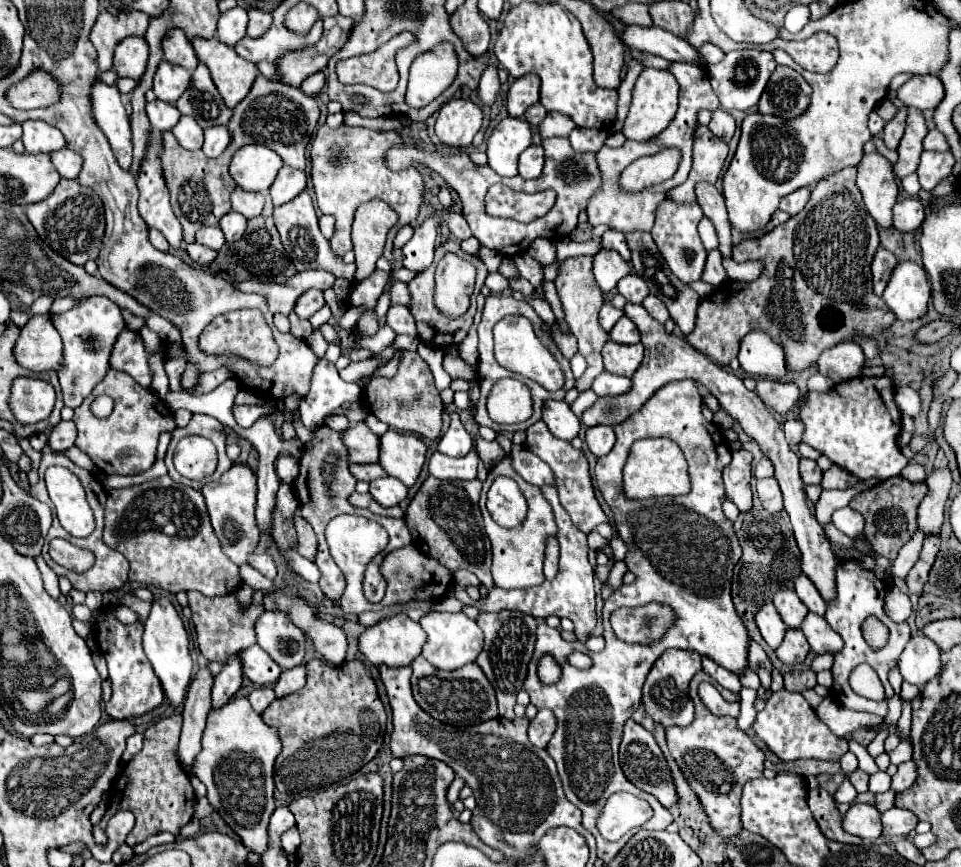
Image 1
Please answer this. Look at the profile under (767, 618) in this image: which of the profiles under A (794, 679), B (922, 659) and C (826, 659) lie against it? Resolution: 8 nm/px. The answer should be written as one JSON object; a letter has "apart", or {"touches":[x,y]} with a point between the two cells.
{"A":"apart","B":"apart","C":"apart"}

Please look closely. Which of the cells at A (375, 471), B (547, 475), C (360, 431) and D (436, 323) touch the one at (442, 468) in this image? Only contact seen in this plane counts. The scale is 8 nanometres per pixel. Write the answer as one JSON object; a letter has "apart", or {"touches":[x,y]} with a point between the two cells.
{"A":"apart","B":"apart","C":"apart","D":"apart"}

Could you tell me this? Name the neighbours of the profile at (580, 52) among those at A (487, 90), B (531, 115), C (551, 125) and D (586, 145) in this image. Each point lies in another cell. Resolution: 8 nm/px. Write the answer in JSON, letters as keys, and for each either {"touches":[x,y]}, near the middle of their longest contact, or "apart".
{"A":{"touches":[496,62]},"B":{"touches":[542,106]},"C":{"touches":[565,115]},"D":{"touches":[593,127]}}

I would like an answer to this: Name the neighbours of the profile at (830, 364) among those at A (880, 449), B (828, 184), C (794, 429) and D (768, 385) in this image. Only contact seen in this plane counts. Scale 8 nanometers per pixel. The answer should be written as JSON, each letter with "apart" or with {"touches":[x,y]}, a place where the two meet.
{"A":{"touches":[848,379]},"B":{"touches":[834,345]},"C":"apart","D":"apart"}

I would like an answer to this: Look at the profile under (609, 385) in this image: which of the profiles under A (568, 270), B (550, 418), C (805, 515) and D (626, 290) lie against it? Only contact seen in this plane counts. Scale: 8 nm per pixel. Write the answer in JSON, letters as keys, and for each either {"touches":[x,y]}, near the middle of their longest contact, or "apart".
{"A":{"touches":[595,378]},"B":"apart","C":{"touches":[621,394]},"D":"apart"}

